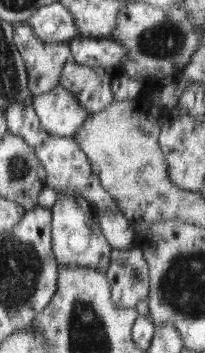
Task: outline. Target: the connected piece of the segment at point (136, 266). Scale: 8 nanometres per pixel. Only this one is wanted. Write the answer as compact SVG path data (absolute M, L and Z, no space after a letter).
M138 246L112 248L105 273L111 284L112 300L117 305L131 309L149 296L149 268Z

